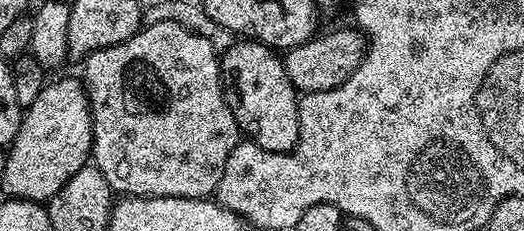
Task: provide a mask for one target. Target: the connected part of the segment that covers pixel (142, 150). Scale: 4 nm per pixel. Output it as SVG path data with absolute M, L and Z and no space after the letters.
M156 21L137 30L137 33L123 43L115 43L111 47L103 47L84 58L85 77L83 84L89 100L89 110L93 120L92 164L103 171L103 179L113 188L114 194L127 197L200 197L208 198L216 194L219 179L223 179L223 167L227 167L227 157L242 140L243 134L237 125L235 115L225 98L225 86L221 79L221 62L219 50L203 35L195 35L187 31L187 27L179 27L179 23Z

